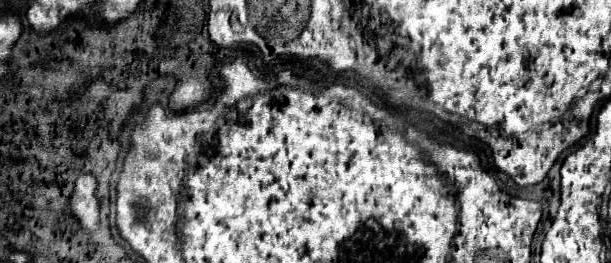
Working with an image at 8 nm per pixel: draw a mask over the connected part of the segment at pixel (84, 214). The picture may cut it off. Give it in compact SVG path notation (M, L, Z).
M83 174L75 182L75 192L71 196L69 210L77 216L83 228L99 228L99 198L95 196L95 178Z

